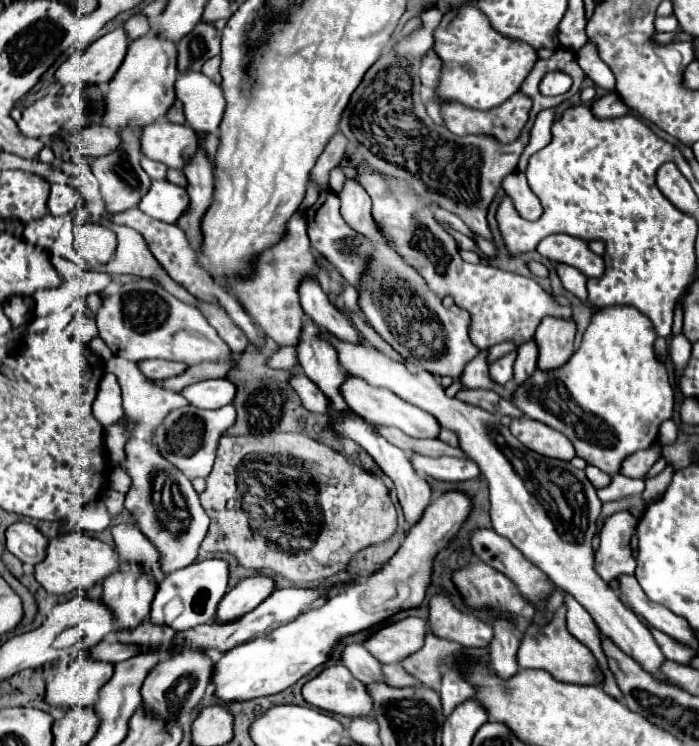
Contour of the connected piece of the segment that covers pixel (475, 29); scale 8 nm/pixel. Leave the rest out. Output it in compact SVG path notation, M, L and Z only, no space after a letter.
M464 6L444 14L434 30L434 50L444 62L442 80L436 96L442 100L460 100L478 110L488 110L510 98L538 60L536 50L524 42L514 42L498 34L488 18L474 6Z

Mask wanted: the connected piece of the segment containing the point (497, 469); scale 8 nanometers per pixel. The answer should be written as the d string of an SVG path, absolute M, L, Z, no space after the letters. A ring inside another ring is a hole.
M326 330L320 332L320 338L336 350L338 362L350 376L358 376L372 386L394 392L402 400L434 414L438 422L442 422L442 428L454 430L460 438L460 448L480 466L490 484L492 528L500 536L508 538L560 590L572 594L592 616L598 630L608 636L622 652L640 662L640 666L644 670L650 670L650 674L658 674L658 678L666 680L660 674L660 664L666 658L662 656L650 630L630 608L622 604L618 594L610 588L608 582L600 578L594 568L592 538L598 530L596 520L600 516L602 502L596 496L596 490L586 478L584 470L574 468L570 462L544 458L534 454L532 450L526 450L526 446L522 446L510 434L510 430L500 424L498 416L478 406L460 402L458 398L448 398L444 394L444 388L428 372L412 374L404 364L394 362L378 348L340 340ZM552 478L566 480L558 486L558 482L552 484ZM552 532L562 544L552 544Z

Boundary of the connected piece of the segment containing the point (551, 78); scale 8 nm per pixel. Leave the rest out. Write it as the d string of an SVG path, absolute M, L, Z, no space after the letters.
M550 72L542 78L540 82L540 94L546 96L556 96L556 94L564 94L572 84L572 78L564 72Z

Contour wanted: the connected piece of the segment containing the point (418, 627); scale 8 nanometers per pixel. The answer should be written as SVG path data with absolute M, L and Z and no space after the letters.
M408 616L382 626L366 640L366 650L382 664L400 664L424 646L426 620Z

